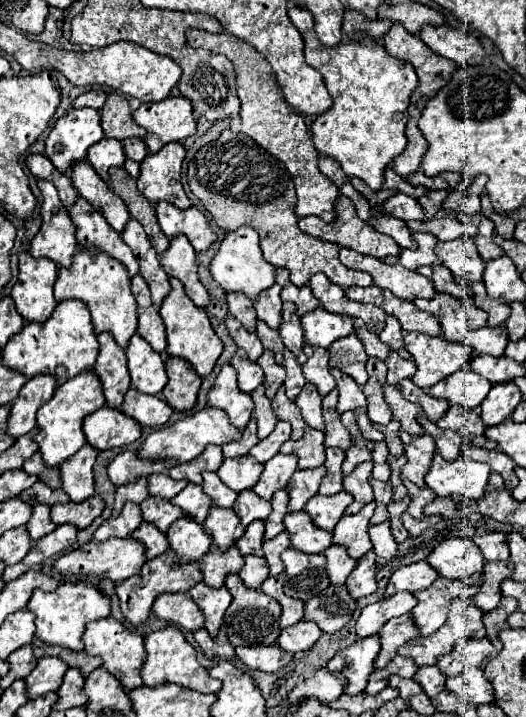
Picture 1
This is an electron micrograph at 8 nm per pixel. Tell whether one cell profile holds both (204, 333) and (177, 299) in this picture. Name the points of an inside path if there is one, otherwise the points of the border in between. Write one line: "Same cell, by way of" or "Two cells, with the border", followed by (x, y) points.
Same cell, by way of (183, 323)

